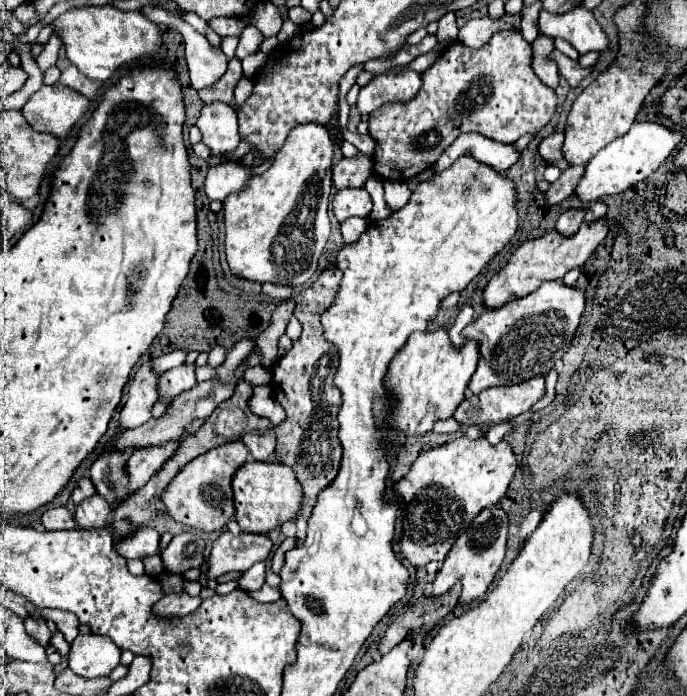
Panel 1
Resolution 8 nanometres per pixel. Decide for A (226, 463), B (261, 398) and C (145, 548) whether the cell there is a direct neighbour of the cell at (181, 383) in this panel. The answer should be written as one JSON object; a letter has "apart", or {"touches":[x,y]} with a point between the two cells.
{"A":"apart","B":"apart","C":"apart"}

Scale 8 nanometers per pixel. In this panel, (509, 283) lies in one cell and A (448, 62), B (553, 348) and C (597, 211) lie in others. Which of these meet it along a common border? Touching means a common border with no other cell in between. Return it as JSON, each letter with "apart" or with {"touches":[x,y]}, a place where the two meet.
{"A":"apart","B":{"touches":[525,294]},"C":{"touches":[594,222]}}

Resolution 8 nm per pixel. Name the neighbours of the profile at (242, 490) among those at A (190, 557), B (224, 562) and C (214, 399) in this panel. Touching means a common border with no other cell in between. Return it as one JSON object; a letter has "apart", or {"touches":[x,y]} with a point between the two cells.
{"A":"apart","B":{"touches":[254,533]},"C":"apart"}

